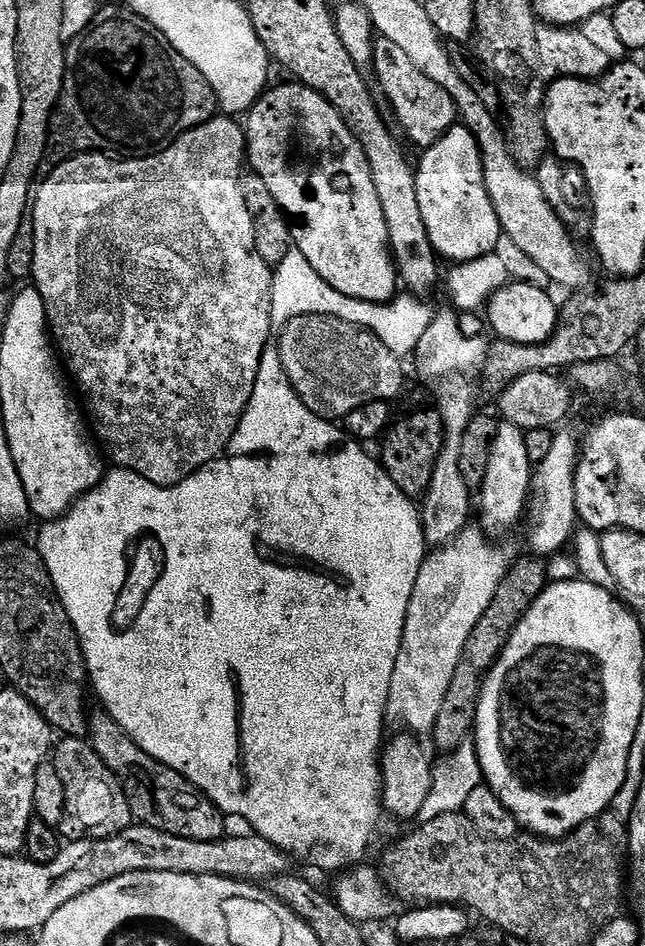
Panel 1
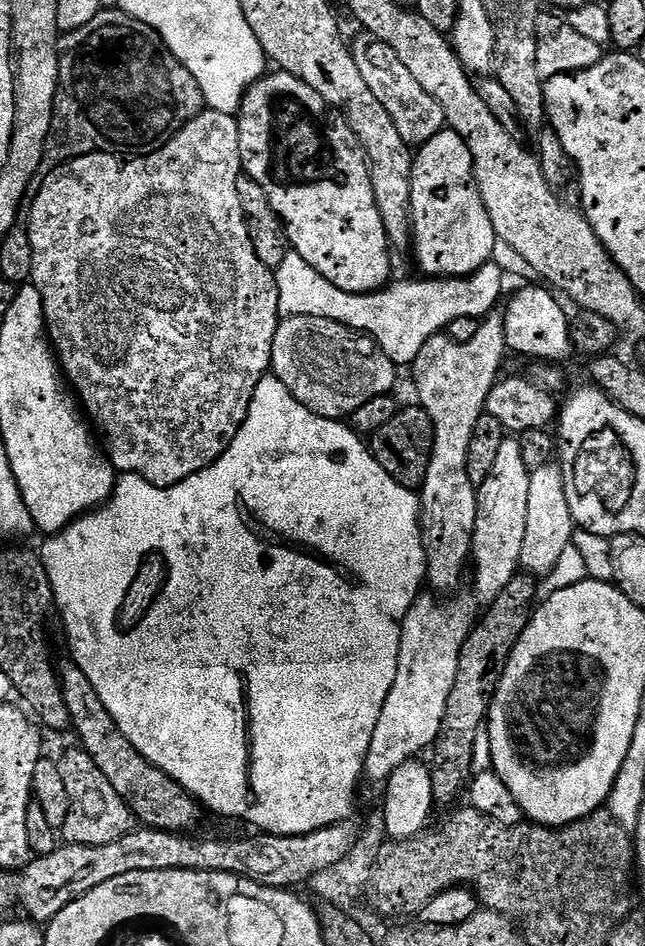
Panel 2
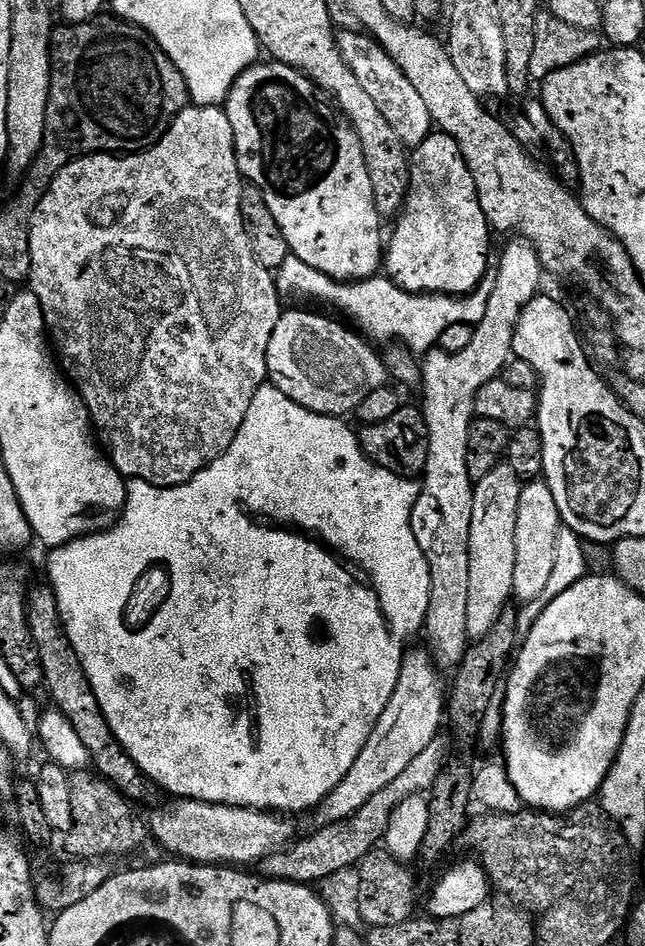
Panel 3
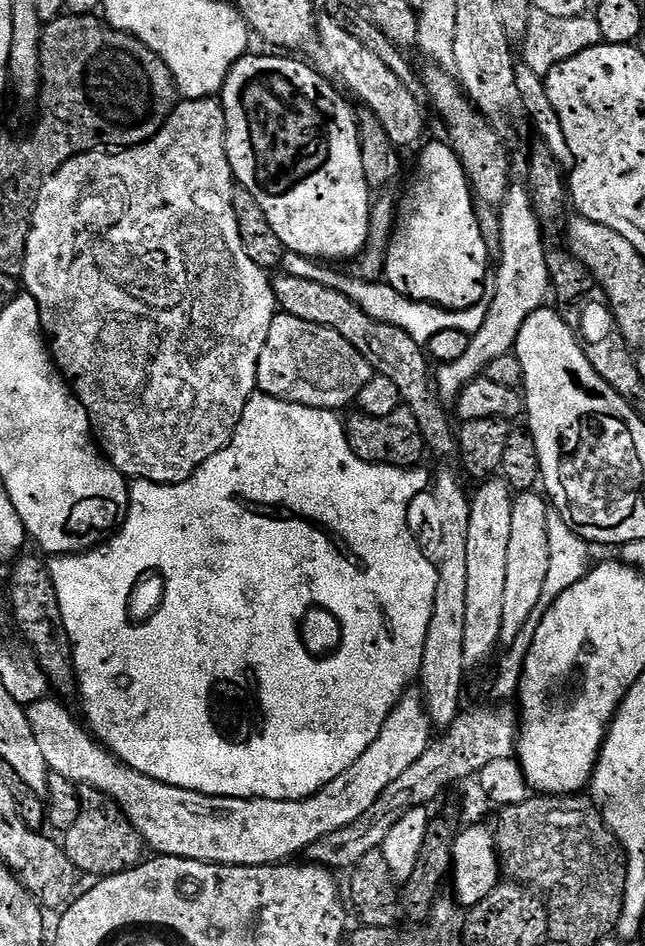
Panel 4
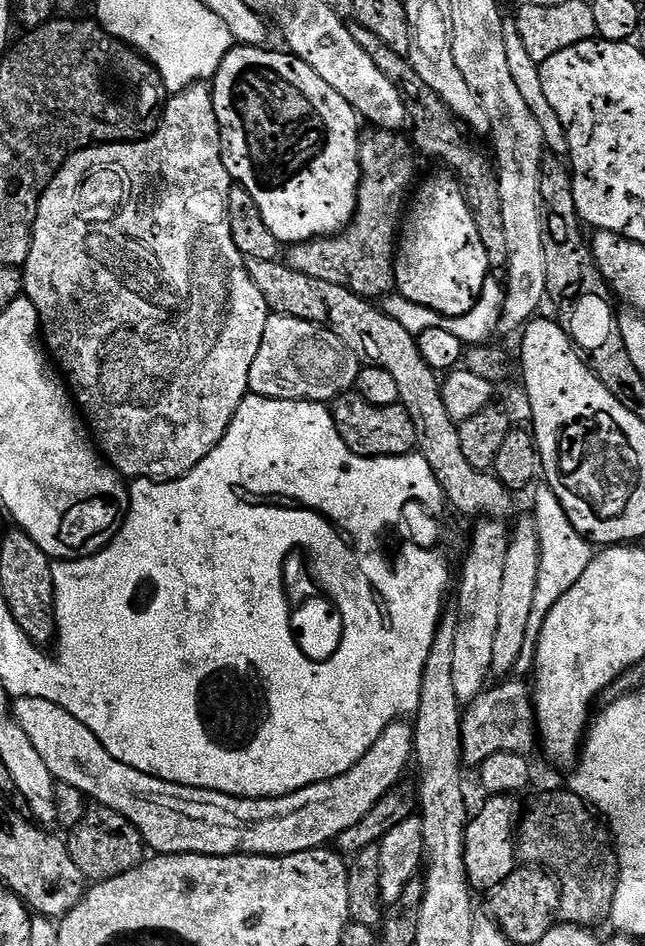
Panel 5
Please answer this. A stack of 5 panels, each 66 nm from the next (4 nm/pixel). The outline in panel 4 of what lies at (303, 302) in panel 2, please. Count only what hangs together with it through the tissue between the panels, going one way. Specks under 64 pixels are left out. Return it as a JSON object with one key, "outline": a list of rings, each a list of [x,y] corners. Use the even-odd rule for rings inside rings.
{"outline":[[[285,251],[282,268],[287,275],[294,278],[310,278],[310,282],[322,282],[322,286],[330,286],[346,294],[346,298],[350,298],[363,312],[370,314],[370,318],[406,330],[406,334],[410,334],[410,338],[417,340],[421,346],[427,345],[428,340],[434,338],[434,334],[440,333],[441,330],[462,330],[469,335],[475,333],[481,328],[487,314],[492,311],[494,292],[497,290],[495,271],[490,270],[484,278],[483,298],[478,303],[468,308],[449,309],[440,308],[437,304],[423,304],[420,300],[412,300],[409,296],[398,294],[398,290],[394,290],[387,282],[362,280],[352,274],[343,276],[340,272],[331,272],[328,269],[331,267],[307,256],[300,256],[296,252]]]}

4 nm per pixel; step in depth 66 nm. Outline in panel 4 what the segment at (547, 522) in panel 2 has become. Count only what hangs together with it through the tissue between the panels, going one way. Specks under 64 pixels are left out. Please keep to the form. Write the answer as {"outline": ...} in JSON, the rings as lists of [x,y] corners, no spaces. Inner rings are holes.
{"outline":[[[537,491],[517,493],[513,497],[509,556],[506,558],[505,597],[502,606],[502,630],[500,631],[500,641],[505,647],[510,647],[518,637],[532,609],[538,603],[544,587],[551,556],[547,532],[549,511],[547,499]]]}

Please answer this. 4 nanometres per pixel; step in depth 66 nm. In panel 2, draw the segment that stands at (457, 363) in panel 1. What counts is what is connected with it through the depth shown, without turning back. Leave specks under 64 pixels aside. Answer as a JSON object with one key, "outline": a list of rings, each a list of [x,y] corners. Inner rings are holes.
{"outline":[[[493,310],[480,320],[478,334],[470,342],[460,344],[446,334],[435,336],[418,350],[418,358],[410,366],[419,407],[430,414],[434,426],[434,446],[422,489],[424,553],[428,559],[426,580],[444,592],[452,592],[459,586],[464,563],[469,563],[472,555],[478,498],[477,485],[468,473],[470,437],[474,435],[474,426],[478,426],[478,418],[485,415],[484,403],[490,390],[501,379],[500,367],[507,352],[504,314]]]}

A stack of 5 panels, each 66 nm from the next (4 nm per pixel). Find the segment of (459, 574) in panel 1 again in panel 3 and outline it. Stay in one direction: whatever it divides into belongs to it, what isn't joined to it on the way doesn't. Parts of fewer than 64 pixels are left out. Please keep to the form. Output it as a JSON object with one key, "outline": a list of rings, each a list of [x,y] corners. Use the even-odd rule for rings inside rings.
{"outline":[[[423,647],[415,648],[404,653],[402,674],[398,674],[398,686],[394,686],[394,694],[390,694],[390,702],[386,702],[386,710],[382,710],[382,718],[378,718],[374,734],[370,734],[366,746],[362,746],[362,754],[358,754],[354,766],[350,766],[346,778],[342,778],[342,782],[338,782],[332,793],[314,809],[317,825],[333,824],[350,818],[359,808],[366,806],[366,802],[370,802],[370,798],[378,794],[379,790],[386,790],[386,786],[390,786],[390,782],[394,782],[394,778],[398,778],[398,774],[402,774],[406,766],[410,766],[410,762],[414,762],[414,758],[418,758],[418,754],[422,754],[422,750],[426,750],[426,746],[430,746],[430,742],[434,742],[434,738],[441,735],[440,723],[443,725],[446,720],[446,684],[440,681],[442,672],[433,653]]]}

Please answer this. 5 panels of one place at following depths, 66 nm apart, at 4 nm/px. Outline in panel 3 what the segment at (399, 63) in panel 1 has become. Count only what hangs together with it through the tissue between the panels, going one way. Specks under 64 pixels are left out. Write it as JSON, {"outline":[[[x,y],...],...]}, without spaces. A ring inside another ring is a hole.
{"outline":[[[341,31],[338,43],[346,66],[350,66],[350,70],[354,72],[354,78],[358,78],[358,82],[370,94],[370,98],[374,98],[374,103],[382,109],[386,122],[390,122],[390,126],[394,126],[394,134],[398,134],[398,138],[404,145],[421,144],[426,137],[432,135],[434,131],[432,115],[422,94],[418,94],[418,90],[414,90],[410,78],[406,78],[406,74],[402,74],[402,70],[394,62],[392,55],[383,46],[376,43],[363,31]]]}

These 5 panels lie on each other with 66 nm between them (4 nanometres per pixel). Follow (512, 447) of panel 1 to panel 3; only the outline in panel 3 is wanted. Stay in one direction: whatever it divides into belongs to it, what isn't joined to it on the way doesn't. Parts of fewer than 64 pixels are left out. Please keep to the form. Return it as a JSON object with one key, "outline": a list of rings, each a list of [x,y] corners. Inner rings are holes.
{"outline":[[[502,462],[486,478],[474,484],[474,518],[470,518],[470,591],[467,595],[466,630],[469,641],[475,642],[494,630],[494,622],[508,607],[513,599],[515,546],[514,534],[517,533],[518,502],[522,481],[506,462]]]}

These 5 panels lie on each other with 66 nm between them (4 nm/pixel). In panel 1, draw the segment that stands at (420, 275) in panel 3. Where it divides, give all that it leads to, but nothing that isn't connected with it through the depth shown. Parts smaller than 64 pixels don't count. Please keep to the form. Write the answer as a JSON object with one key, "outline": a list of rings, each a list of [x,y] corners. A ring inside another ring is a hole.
{"outline":[[[457,122],[442,139],[423,149],[421,156],[424,157],[420,165],[417,163],[414,168],[418,206],[437,257],[445,261],[460,260],[456,262],[491,257],[502,229],[494,202],[484,185],[484,163],[474,134],[465,124]]]}

